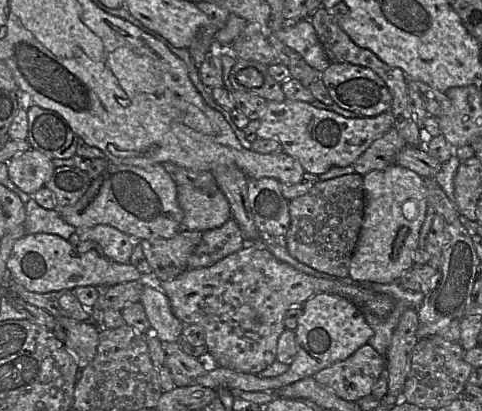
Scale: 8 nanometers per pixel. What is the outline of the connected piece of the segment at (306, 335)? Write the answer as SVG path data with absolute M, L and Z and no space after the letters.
M318 293L303 304L302 315L294 330L297 342L297 354L288 371L276 377L260 377L257 374L236 372L205 362L206 372L199 376L193 385L243 391L275 392L281 387L314 375L335 362L345 360L361 346L368 343L374 335L360 308L340 295Z

